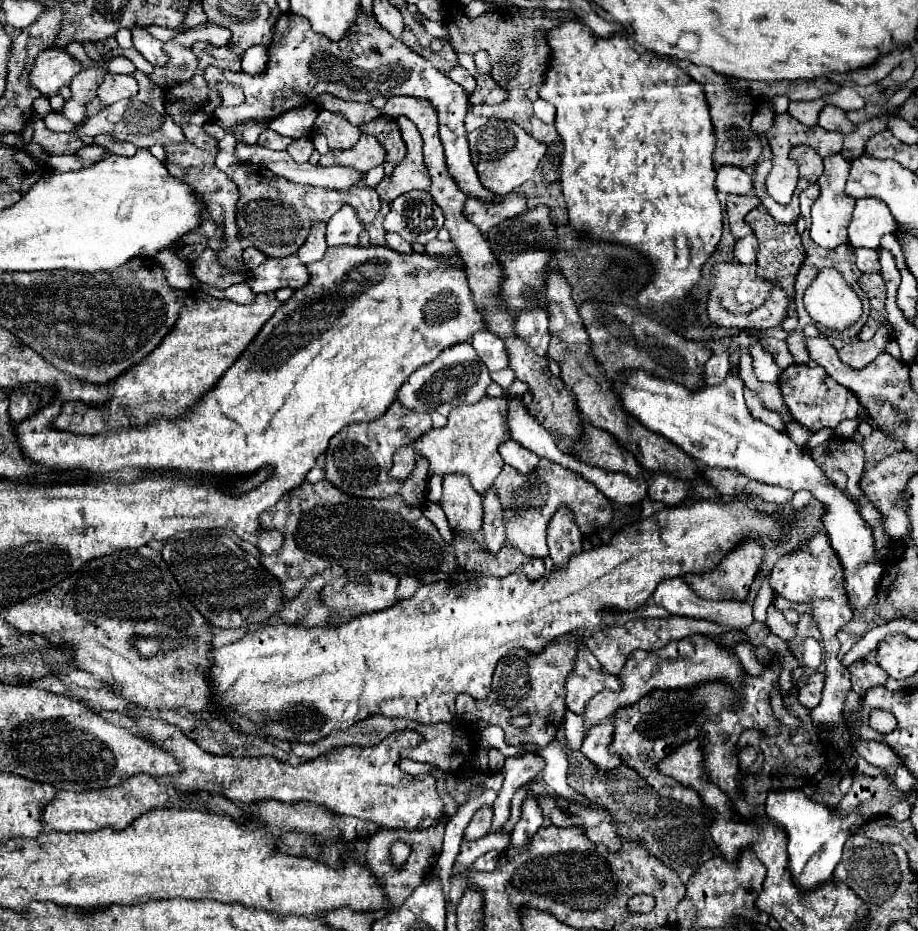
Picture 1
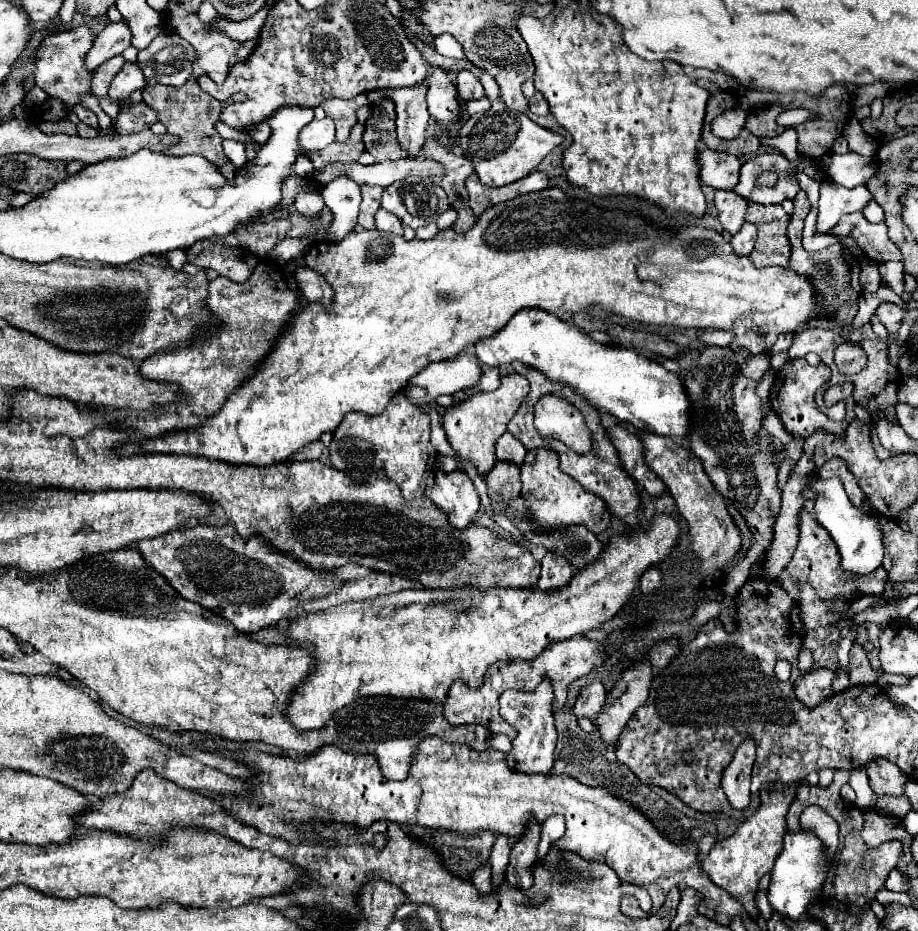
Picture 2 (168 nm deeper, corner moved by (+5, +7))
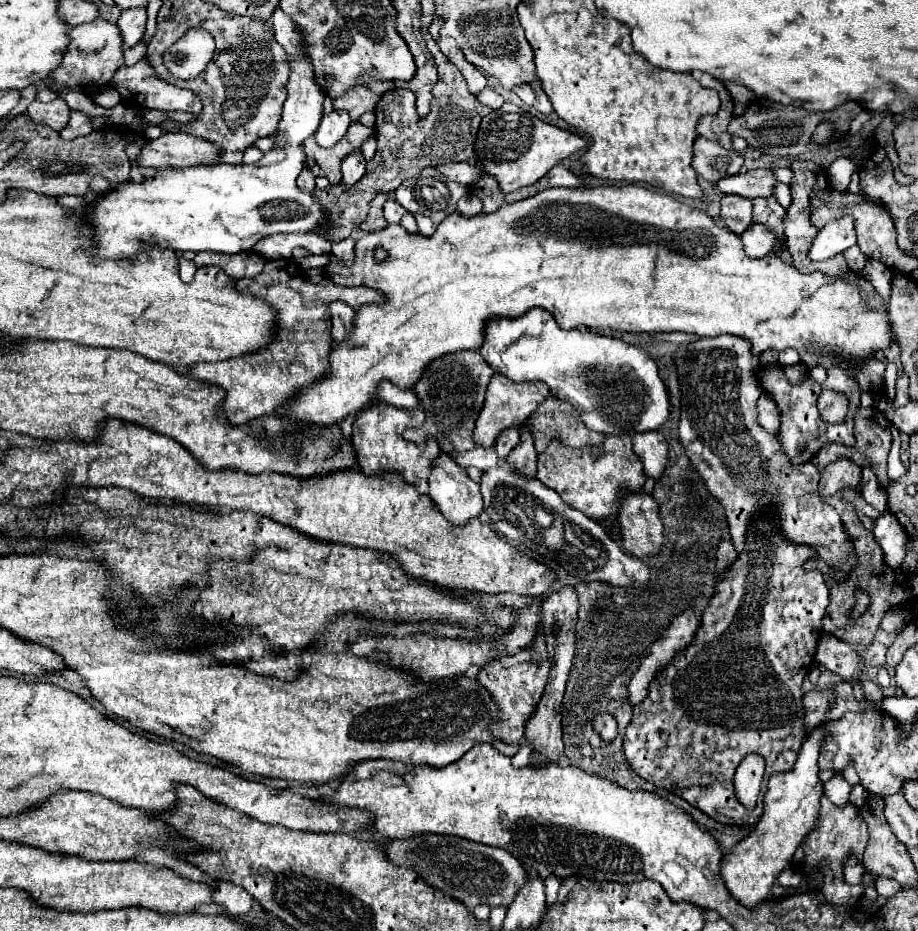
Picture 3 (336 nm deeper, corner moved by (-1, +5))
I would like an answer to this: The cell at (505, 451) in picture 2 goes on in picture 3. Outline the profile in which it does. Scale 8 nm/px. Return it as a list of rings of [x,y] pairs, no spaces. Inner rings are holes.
[[[504,429],[504,431],[496,437],[496,443],[494,443],[494,447],[496,447],[496,451],[498,451],[498,457],[500,457],[500,459],[506,459],[508,453],[518,445],[518,441],[520,441],[518,429]]]

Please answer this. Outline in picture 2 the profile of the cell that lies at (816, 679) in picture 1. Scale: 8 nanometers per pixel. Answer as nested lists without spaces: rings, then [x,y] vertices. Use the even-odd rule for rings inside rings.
[[[812,669],[796,685],[796,697],[808,707],[816,707],[822,699],[832,695],[832,687],[830,687],[832,679],[834,679],[834,671]]]

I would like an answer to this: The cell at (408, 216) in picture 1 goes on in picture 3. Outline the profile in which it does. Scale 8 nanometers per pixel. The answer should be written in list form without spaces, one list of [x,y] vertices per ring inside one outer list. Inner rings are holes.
[[[426,167],[420,175],[406,179],[392,197],[412,215],[424,213],[438,225],[456,211],[458,199],[466,193],[468,187],[446,181],[436,167]]]

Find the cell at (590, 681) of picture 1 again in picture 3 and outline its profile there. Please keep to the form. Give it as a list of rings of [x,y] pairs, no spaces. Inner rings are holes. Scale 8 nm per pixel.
[[[610,713],[596,715],[596,719],[594,719],[594,731],[602,737],[602,741],[606,741],[606,743],[614,741],[614,737],[618,735],[618,727],[616,727],[614,717]]]

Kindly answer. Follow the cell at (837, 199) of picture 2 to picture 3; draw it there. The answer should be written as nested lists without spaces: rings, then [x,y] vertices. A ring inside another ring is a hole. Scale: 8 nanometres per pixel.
[[[850,215],[830,221],[814,239],[810,247],[810,259],[822,261],[830,259],[838,253],[844,253],[848,247],[856,245],[857,237],[854,230],[854,221]]]

